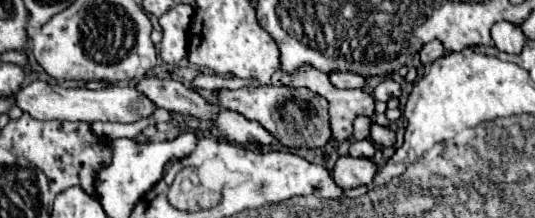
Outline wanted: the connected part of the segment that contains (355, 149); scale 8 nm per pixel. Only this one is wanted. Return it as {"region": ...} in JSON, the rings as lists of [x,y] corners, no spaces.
{"region":[[[364,139],[364,141],[354,141],[354,143],[350,145],[350,155],[352,155],[352,157],[372,159],[374,153],[376,153],[376,149],[374,149],[372,141],[368,141],[368,139]]]}

